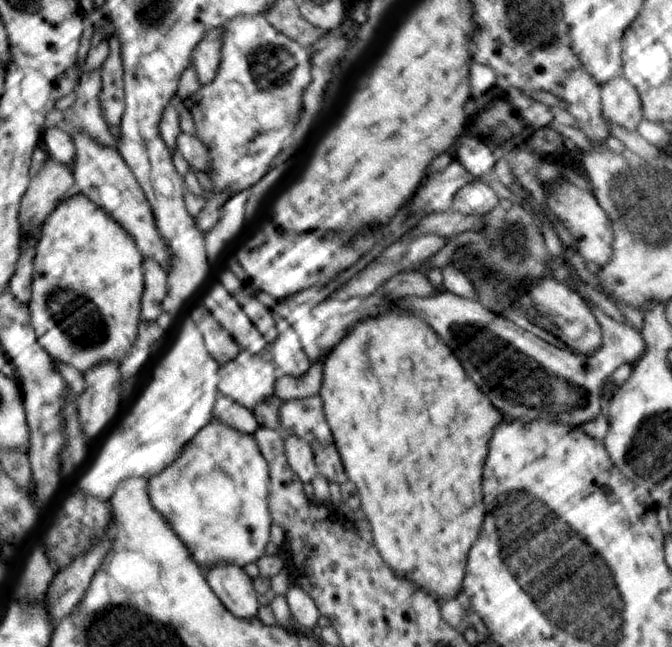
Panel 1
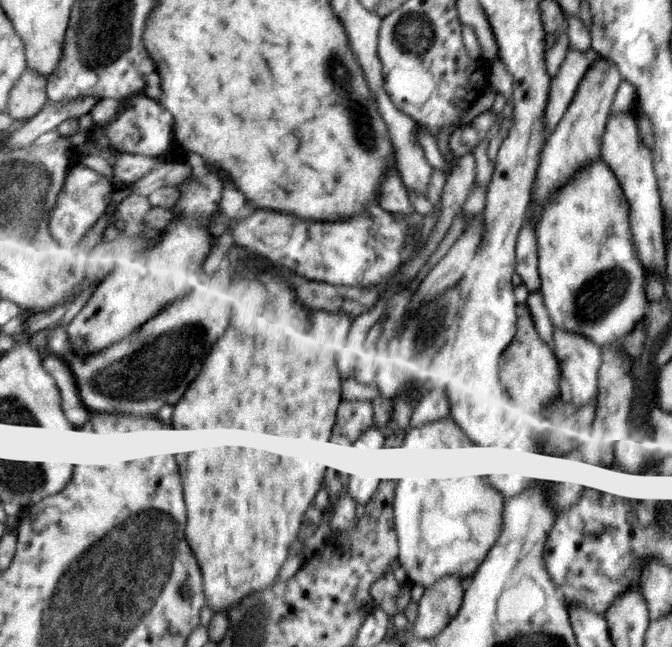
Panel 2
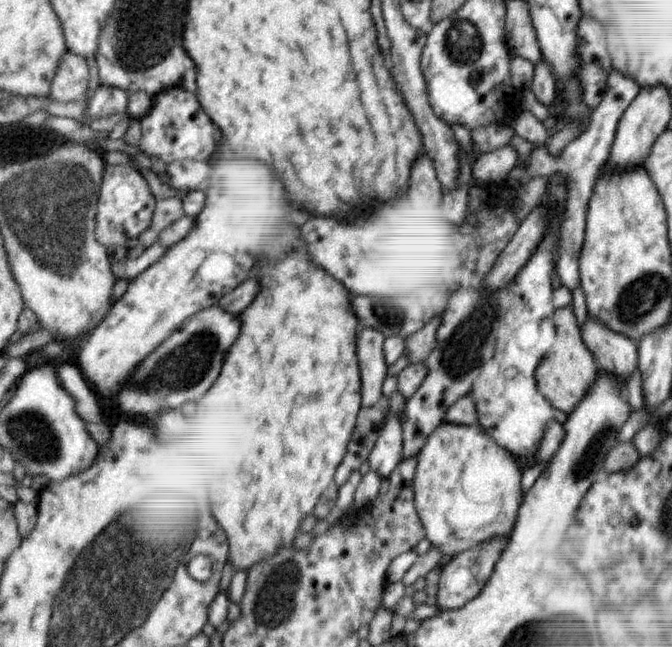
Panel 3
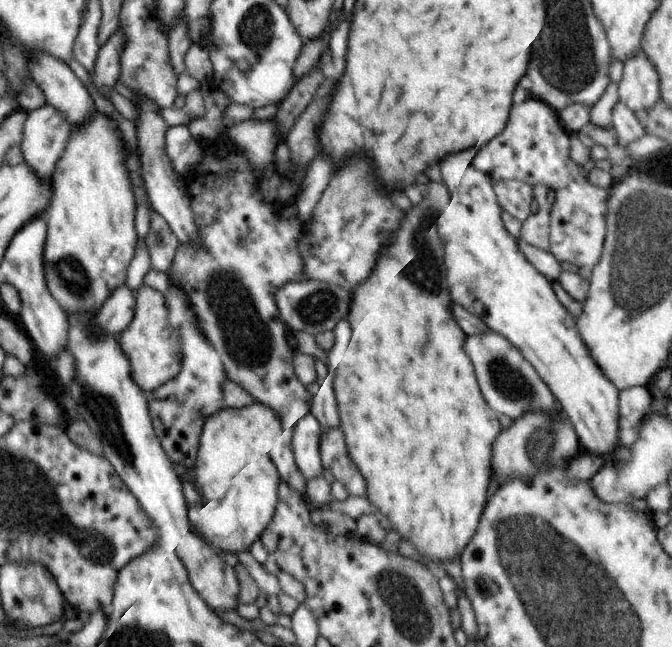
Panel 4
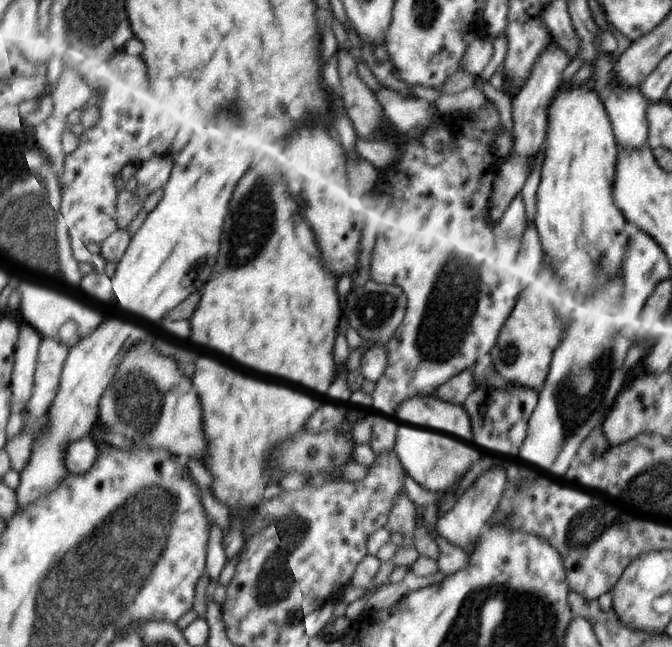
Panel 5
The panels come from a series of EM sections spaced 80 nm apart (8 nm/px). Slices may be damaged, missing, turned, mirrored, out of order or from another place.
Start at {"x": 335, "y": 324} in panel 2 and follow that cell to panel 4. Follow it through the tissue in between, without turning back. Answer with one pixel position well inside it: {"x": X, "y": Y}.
{"x": 323, "y": 410}

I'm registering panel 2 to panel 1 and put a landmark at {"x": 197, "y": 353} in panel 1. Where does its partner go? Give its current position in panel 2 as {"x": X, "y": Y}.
{"x": 447, "y": 354}

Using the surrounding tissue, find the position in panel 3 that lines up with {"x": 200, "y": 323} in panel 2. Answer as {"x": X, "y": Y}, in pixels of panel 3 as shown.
{"x": 226, "y": 325}

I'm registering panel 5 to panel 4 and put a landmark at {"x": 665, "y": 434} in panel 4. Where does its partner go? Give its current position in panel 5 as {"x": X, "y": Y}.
{"x": 19, "y": 393}

